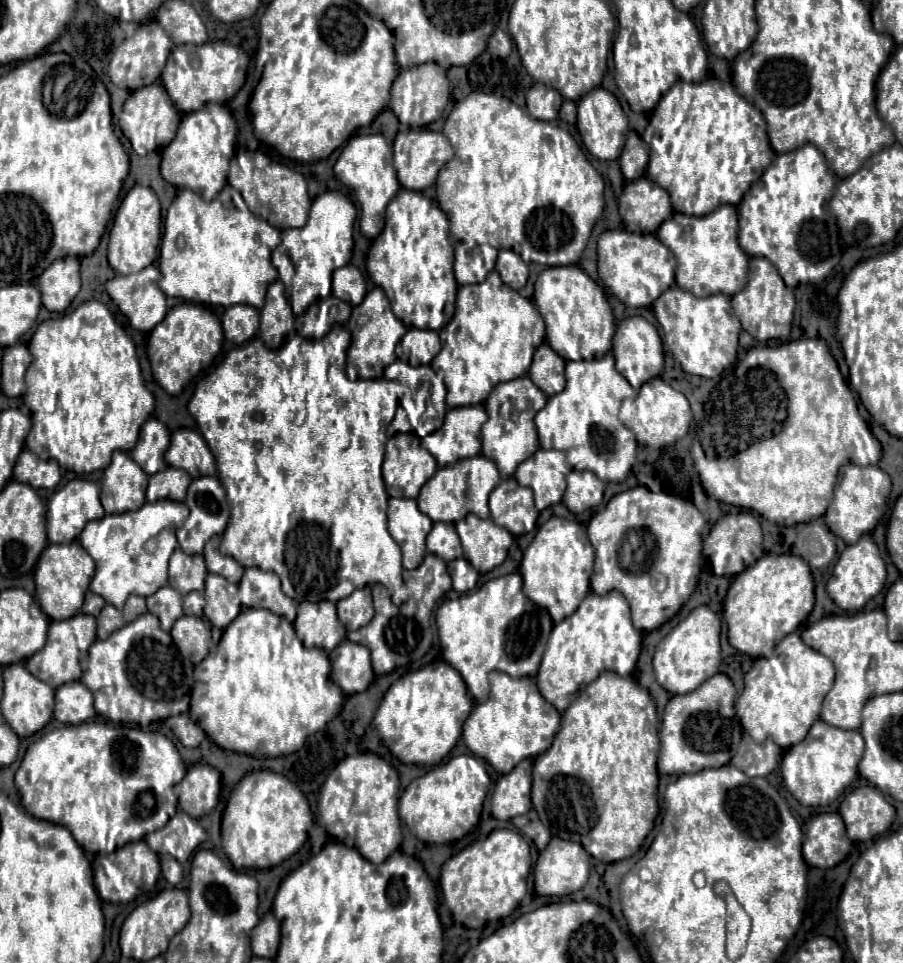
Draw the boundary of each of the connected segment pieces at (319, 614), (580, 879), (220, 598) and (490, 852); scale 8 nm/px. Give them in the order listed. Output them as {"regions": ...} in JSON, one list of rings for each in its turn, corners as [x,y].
{"regions":[[[[328,600],[316,604],[302,602],[298,606],[294,628],[304,646],[322,648],[326,652],[334,650],[346,638],[346,628],[336,616],[336,606]]],[[[552,838],[534,864],[534,890],[539,896],[566,896],[580,890],[590,872],[590,854],[576,842]]],[[[218,574],[206,576],[206,606],[204,616],[216,628],[226,628],[238,614],[240,614],[240,600],[238,600],[238,586],[228,582]]],[[[494,830],[490,836],[477,840],[444,862],[440,870],[440,890],[444,894],[446,906],[452,912],[454,923],[467,928],[482,928],[488,922],[510,916],[526,894],[526,878],[530,874],[530,846],[514,830]]]]}

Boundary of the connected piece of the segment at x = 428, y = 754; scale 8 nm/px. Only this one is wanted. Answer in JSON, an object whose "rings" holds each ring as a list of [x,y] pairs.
{"rings":[[[436,662],[404,674],[388,688],[382,704],[376,710],[374,726],[388,750],[400,762],[434,766],[442,762],[458,742],[462,724],[472,706],[474,702],[458,670],[448,666],[448,662]]]}

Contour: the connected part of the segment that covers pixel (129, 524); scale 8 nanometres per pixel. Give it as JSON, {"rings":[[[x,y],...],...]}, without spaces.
{"rings":[[[146,502],[138,510],[108,514],[96,522],[88,522],[80,534],[80,544],[96,562],[96,574],[90,590],[100,594],[108,604],[122,610],[130,594],[148,596],[168,582],[168,560],[176,550],[176,528],[186,520],[188,506],[184,502]]]}

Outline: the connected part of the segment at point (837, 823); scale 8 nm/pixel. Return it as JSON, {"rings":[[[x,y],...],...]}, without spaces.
{"rings":[[[816,814],[806,824],[806,840],[802,846],[802,854],[808,866],[834,868],[846,858],[850,846],[852,842],[846,836],[840,814]]]}

